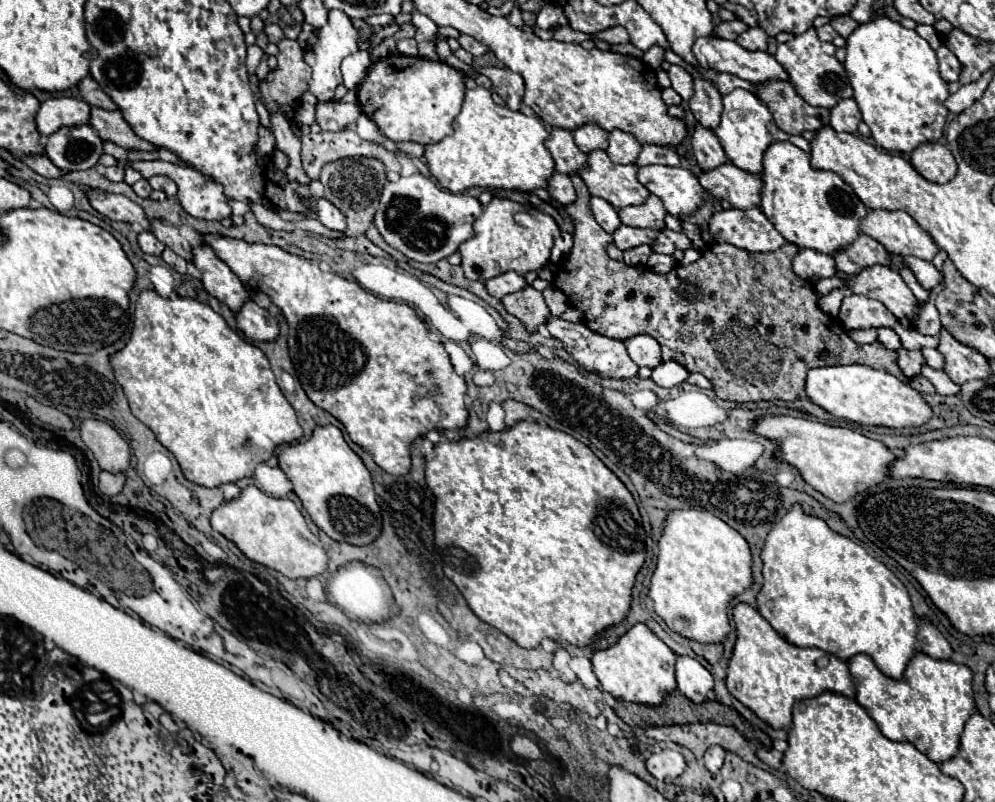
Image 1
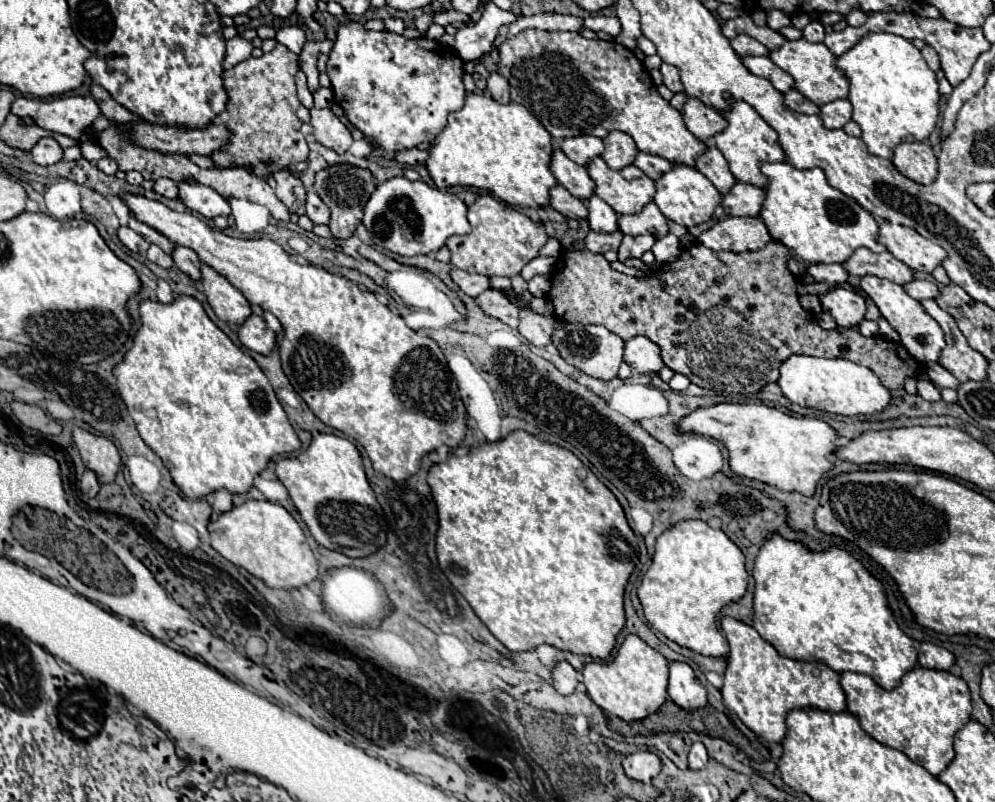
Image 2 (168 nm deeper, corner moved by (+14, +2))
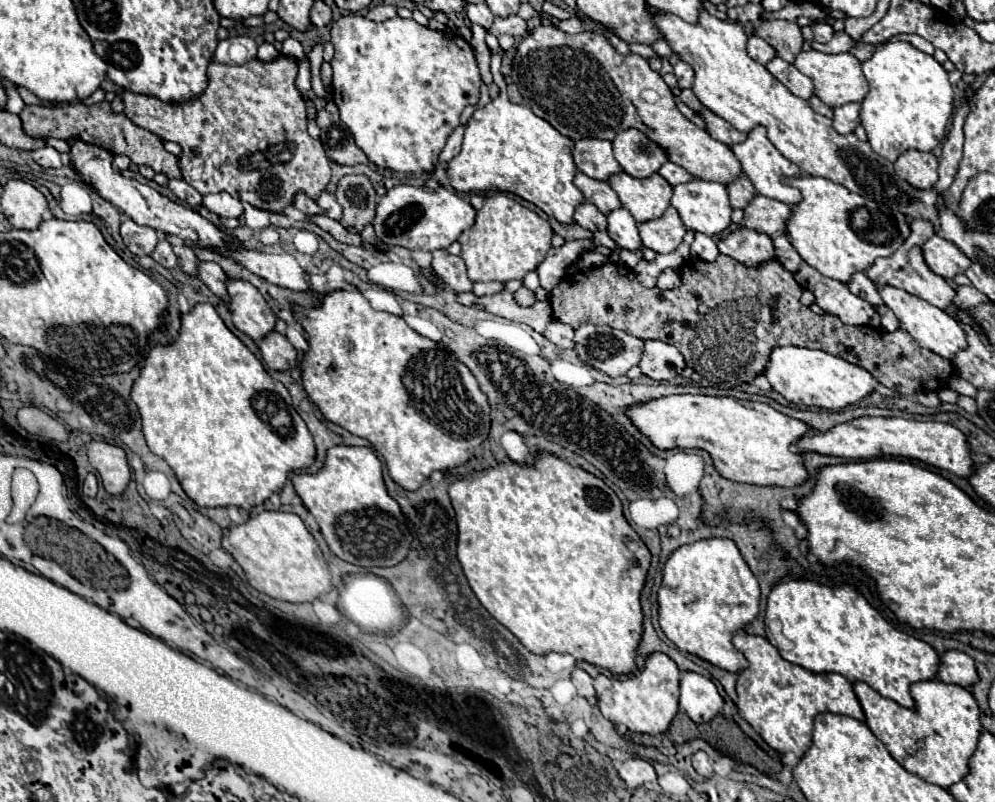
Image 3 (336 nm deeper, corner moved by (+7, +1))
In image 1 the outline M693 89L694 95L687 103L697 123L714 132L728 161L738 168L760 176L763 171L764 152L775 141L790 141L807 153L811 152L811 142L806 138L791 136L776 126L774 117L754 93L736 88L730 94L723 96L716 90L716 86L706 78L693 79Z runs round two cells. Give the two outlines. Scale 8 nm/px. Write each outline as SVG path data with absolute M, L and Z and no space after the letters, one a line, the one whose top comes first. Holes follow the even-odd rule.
M706 78L693 79L694 95L687 101L697 123L714 131L720 125L723 102L722 94Z
M736 88L730 94L722 95L722 102L723 109L720 125L714 128L713 132L720 141L728 161L738 166L738 168L760 176L763 171L764 152L775 141L790 141L807 153L811 152L811 142L806 138L791 136L791 134L787 134L776 126L772 114L754 93L752 94L752 92L742 88Z

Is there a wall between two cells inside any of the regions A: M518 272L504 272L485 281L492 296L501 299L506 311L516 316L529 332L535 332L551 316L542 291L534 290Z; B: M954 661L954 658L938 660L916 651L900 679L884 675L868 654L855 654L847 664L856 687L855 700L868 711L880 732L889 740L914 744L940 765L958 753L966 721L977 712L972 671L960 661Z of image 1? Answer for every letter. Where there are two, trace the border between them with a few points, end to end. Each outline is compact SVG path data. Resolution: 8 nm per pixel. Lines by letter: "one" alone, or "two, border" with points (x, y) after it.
A: two, border (528, 285), (518, 291), (509, 292), (500, 298)
B: one

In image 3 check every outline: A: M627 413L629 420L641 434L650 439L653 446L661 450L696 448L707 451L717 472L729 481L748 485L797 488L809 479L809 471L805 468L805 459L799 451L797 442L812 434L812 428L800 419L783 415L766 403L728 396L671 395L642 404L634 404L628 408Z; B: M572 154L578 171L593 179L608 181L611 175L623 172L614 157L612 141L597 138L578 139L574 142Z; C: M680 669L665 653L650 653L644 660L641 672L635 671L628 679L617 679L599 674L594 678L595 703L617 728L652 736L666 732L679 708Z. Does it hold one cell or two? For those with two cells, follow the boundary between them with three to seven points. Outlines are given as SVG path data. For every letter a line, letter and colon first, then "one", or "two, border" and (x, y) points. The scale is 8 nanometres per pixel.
A: one
B: one
C: one

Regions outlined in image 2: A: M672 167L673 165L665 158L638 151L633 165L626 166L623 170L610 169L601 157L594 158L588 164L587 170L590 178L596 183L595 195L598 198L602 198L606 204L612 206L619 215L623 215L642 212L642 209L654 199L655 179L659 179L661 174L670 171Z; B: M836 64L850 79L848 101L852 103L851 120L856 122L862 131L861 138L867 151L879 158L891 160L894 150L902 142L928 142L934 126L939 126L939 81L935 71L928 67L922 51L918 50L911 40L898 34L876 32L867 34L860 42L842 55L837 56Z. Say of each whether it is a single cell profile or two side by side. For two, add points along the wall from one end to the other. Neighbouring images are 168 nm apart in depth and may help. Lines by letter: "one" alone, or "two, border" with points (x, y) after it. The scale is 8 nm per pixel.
A: two, border (632, 165), (637, 166), (654, 180)
B: one

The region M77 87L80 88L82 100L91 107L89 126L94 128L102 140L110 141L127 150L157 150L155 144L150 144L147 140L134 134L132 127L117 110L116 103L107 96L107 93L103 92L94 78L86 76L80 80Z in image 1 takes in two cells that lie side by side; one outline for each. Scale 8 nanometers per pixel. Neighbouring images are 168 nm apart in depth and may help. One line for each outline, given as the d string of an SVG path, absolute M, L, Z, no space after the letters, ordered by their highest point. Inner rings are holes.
M89 75L86 78L80 80L77 85L80 88L80 95L82 95L82 100L91 106L96 106L98 108L103 108L103 110L116 110L116 103L107 96L107 93L103 92L100 85L94 81L94 78Z
M91 106L89 126L94 128L102 140L110 141L121 148L136 151L157 150L155 144L150 144L134 134L132 127L117 109L103 110L103 108Z

